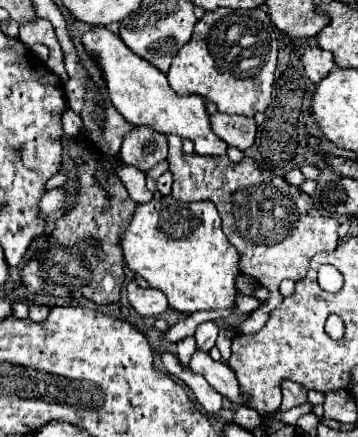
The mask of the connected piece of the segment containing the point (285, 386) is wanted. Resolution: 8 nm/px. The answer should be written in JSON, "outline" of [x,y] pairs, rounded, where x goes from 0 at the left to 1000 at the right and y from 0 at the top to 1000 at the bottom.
{"outline":[[[791,870],[785,874],[785,892],[791,892],[791,924],[779,929],[779,943],[796,943],[807,934],[824,934],[824,929],[858,920],[858,892],[852,892],[852,883],[835,883],[824,874]]]}

